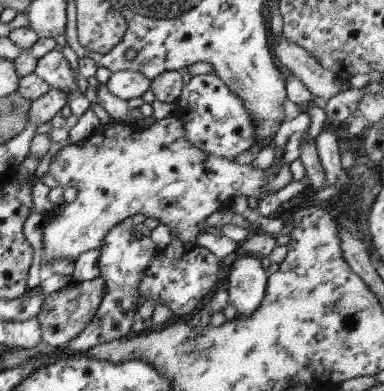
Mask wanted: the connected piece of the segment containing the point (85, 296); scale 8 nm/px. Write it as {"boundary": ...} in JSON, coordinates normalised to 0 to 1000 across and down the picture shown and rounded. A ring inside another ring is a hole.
{"boundary":[[[260,706],[237,719],[185,724],[159,742],[125,757],[120,788],[107,798],[102,816],[112,834],[112,870],[143,893],[172,885],[198,864],[229,826],[250,808],[255,785],[273,754],[273,716]]]}

